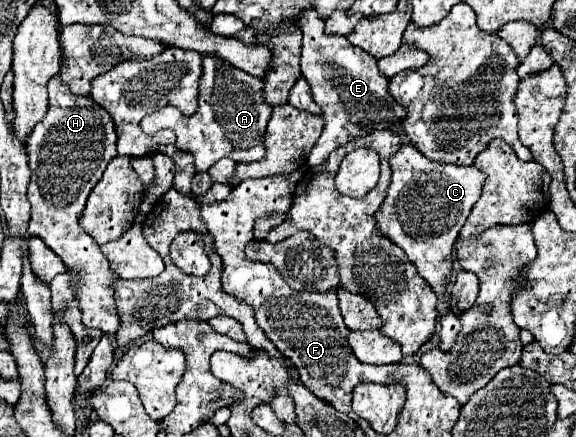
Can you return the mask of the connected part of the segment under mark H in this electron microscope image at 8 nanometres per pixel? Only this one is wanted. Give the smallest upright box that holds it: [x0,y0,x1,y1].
[26,76,118,336]

